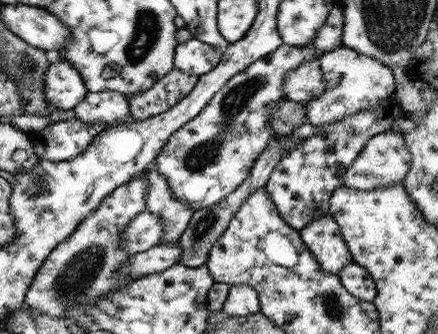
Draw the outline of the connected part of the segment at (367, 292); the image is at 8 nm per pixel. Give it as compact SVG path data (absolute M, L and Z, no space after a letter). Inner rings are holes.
M349 262L338 273L343 287L351 295L366 302L373 302L377 295L377 288L375 282L369 272L358 263Z

